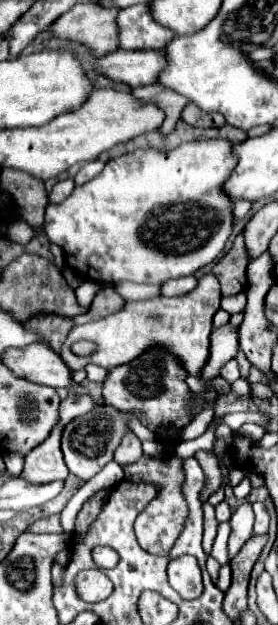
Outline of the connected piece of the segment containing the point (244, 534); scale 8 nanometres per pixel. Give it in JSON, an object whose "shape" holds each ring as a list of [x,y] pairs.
{"shape":[[[244,503],[236,509],[236,513],[230,519],[232,525],[232,533],[230,533],[230,541],[228,541],[228,559],[232,561],[240,547],[250,539],[252,535],[252,525],[254,525],[254,513],[252,513],[252,505]]]}

